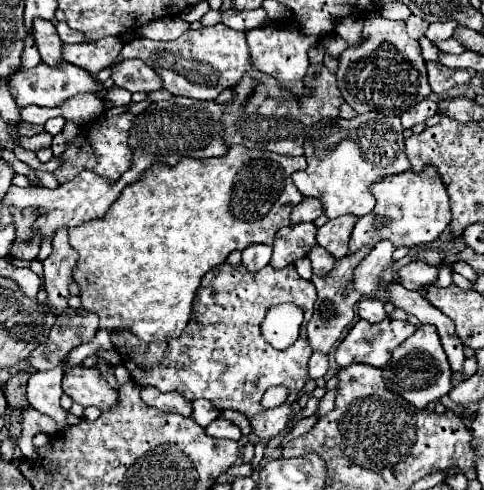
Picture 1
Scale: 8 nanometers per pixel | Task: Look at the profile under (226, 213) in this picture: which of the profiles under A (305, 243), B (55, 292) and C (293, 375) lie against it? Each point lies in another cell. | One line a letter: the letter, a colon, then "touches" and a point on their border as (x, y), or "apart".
A: touches (277, 233)
B: touches (76, 253)
C: touches (191, 313)

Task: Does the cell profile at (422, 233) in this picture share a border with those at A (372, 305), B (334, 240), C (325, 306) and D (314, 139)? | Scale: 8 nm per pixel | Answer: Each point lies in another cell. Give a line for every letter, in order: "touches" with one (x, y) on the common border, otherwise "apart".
A: apart
B: touches (350, 236)
C: touches (360, 248)
D: touches (370, 192)

